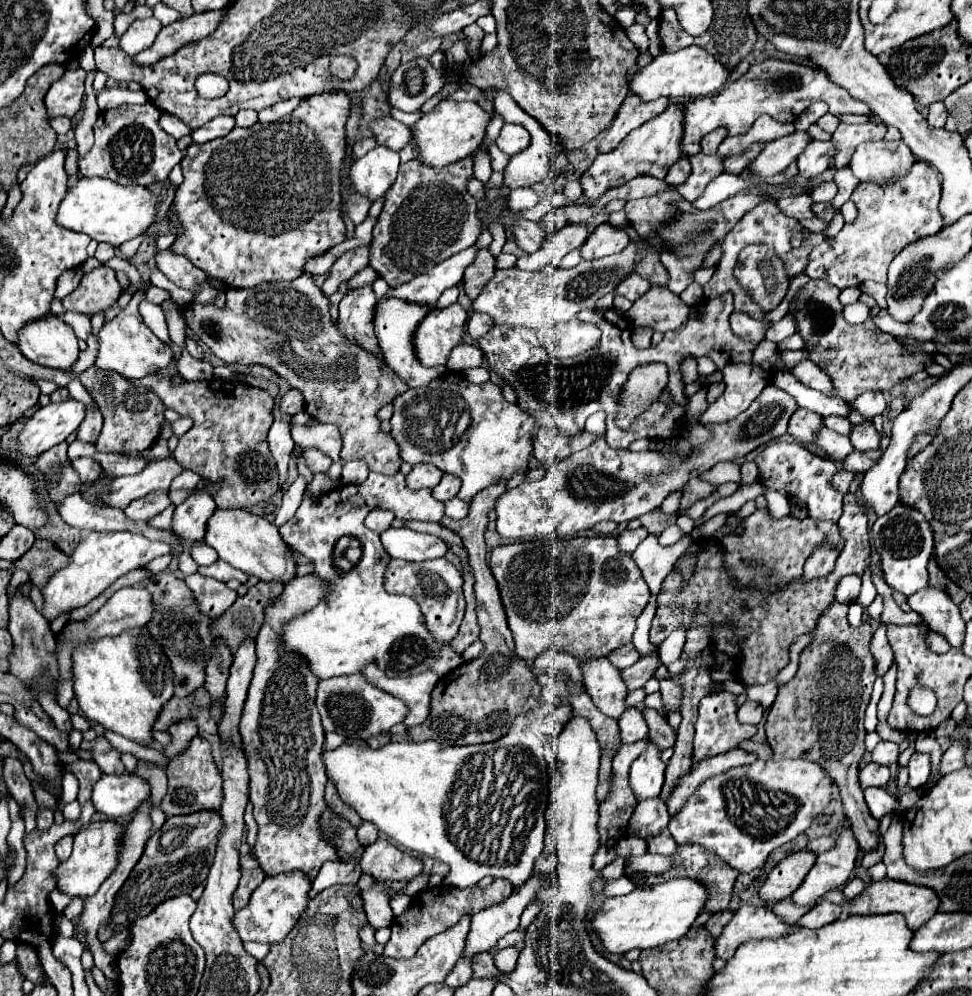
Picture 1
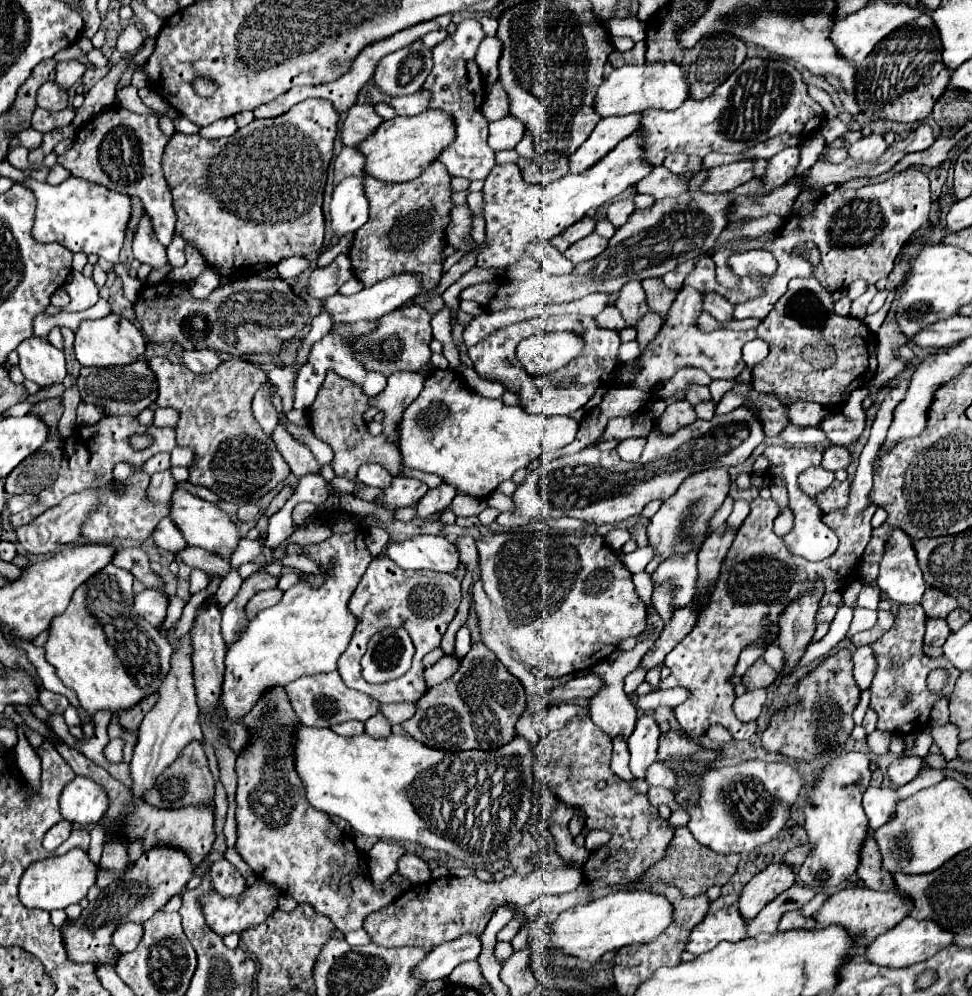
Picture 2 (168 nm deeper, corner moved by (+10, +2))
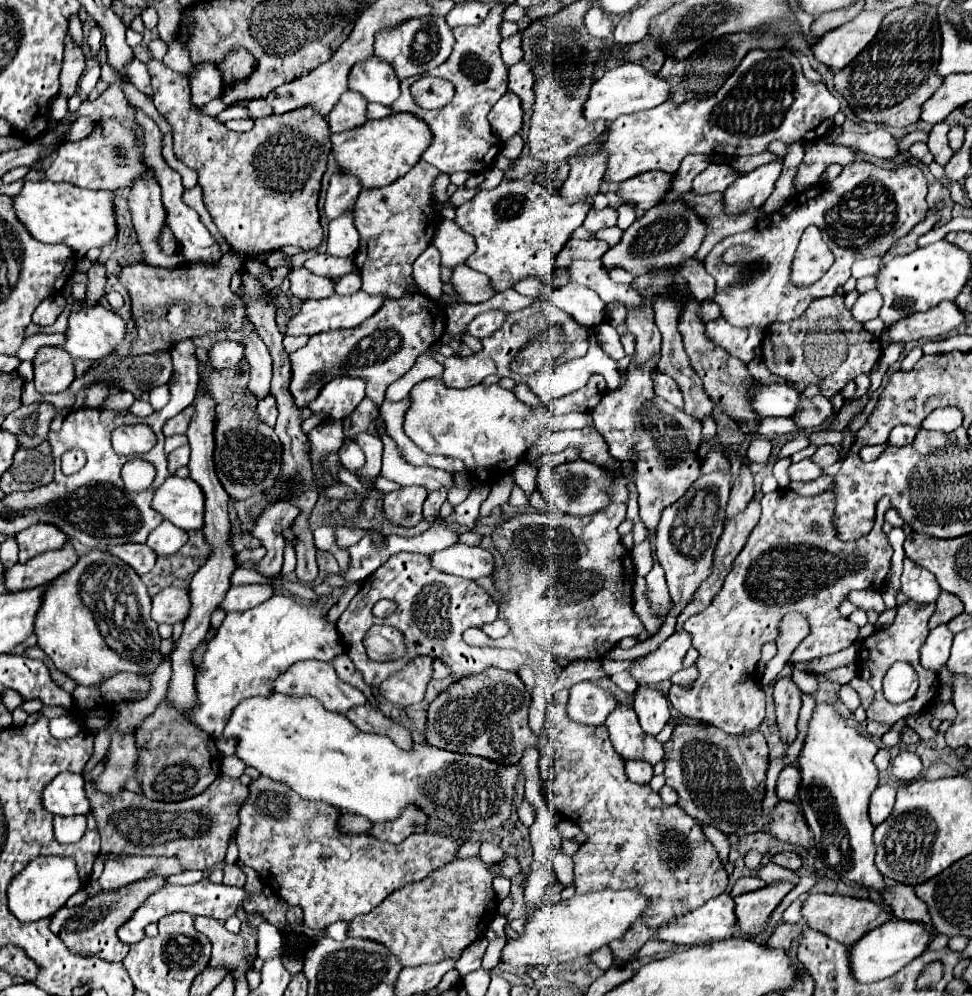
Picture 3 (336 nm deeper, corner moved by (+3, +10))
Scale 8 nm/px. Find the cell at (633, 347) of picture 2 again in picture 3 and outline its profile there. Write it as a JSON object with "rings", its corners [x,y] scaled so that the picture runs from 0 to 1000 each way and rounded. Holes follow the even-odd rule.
{"rings":[[[619,323],[619,325],[613,329],[613,339],[615,339],[617,349],[619,349],[630,361],[638,361],[638,359],[644,357],[642,351],[640,351],[636,333],[634,333],[626,323]]]}

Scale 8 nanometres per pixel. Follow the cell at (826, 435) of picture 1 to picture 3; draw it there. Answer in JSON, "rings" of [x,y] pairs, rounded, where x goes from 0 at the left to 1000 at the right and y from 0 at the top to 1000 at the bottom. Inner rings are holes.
{"rings":[[[786,420],[786,422],[782,422],[782,426],[778,430],[778,434],[784,436],[786,440],[790,440],[790,442],[796,442],[796,440],[800,440],[805,436],[817,436],[819,432],[821,430],[819,430],[819,426],[815,426],[813,420],[802,420],[802,422]]]}

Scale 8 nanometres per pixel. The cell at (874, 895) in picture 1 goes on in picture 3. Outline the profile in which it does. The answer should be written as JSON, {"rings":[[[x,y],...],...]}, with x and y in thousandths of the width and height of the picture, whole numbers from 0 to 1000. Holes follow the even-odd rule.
{"rings":[[[833,898],[825,906],[825,920],[835,934],[842,934],[868,950],[881,948],[881,944],[885,944],[891,936],[895,936],[916,924],[916,918],[909,912],[905,912],[903,908],[899,908],[897,904],[881,904],[881,902],[860,900],[860,898],[856,898],[856,900],[854,898]]]}

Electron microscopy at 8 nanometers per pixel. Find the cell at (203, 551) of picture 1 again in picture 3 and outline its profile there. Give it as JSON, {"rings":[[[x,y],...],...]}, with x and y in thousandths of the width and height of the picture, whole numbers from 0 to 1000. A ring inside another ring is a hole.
{"rings":[[[244,569],[243,572],[241,572],[237,582],[238,586],[241,588],[275,585],[275,581],[273,579],[261,572],[255,572],[250,569]]]}

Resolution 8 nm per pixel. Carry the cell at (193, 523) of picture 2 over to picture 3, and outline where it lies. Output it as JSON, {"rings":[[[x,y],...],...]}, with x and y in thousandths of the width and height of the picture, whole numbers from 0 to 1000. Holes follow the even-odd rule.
{"rings":[[[181,476],[171,480],[169,486],[158,492],[154,506],[171,522],[191,534],[208,530],[210,496],[198,480],[183,480]]]}

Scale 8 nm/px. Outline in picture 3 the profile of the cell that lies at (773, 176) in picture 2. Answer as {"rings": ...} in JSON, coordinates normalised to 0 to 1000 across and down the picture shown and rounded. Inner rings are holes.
{"rings":[[[798,161],[798,163],[792,163],[788,167],[782,167],[778,171],[774,171],[772,175],[765,175],[757,181],[757,185],[753,185],[747,193],[745,193],[745,213],[749,217],[759,217],[772,209],[782,209],[788,199],[794,195],[796,191],[796,183],[800,181],[802,177],[802,171],[805,171],[805,161]]]}

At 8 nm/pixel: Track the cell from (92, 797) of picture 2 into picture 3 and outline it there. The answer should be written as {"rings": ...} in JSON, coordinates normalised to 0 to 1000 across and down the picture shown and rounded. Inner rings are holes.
{"rings":[[[64,775],[43,795],[43,811],[56,819],[91,817],[91,801],[82,777]]]}

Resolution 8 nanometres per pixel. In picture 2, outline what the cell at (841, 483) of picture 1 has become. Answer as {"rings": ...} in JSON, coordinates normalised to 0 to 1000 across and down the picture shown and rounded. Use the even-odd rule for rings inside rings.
{"rings":[[[843,468],[843,470],[832,470],[830,474],[826,474],[822,486],[824,486],[824,490],[826,490],[830,496],[841,498],[841,496],[847,494],[847,490],[851,490],[857,482],[859,482],[859,476]]]}

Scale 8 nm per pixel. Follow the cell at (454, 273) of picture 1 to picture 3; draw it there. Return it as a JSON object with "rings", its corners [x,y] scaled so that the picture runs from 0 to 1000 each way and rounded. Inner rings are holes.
{"rings":[[[366,293],[360,297],[348,297],[342,295],[337,301],[315,301],[309,309],[307,315],[302,315],[296,325],[294,325],[294,337],[309,337],[309,335],[329,335],[329,333],[337,333],[337,331],[350,331],[350,329],[364,329],[368,325],[372,325],[379,317],[383,317],[391,305],[395,303],[393,297],[379,297],[374,293]]]}

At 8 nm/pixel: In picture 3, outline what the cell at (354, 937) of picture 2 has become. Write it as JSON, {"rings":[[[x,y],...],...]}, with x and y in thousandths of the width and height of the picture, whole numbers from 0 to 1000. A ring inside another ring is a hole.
{"rings":[[[346,926],[346,928],[337,930],[337,934],[331,936],[331,940],[342,942],[342,944],[354,944],[356,942],[356,934],[358,934],[358,926]]]}

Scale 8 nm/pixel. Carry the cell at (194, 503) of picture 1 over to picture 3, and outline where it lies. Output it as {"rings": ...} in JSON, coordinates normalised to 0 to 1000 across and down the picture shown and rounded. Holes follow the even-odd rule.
{"rings":[[[169,522],[150,542],[150,546],[163,556],[163,558],[175,558],[183,554],[193,542],[193,536],[185,530],[181,530],[177,524]]]}

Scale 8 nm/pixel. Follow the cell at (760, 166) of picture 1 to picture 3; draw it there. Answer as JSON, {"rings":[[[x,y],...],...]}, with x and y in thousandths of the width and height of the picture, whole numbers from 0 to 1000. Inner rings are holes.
{"rings":[[[730,165],[724,173],[720,173],[712,183],[714,195],[733,195],[733,193],[745,193],[759,175],[749,165]]]}

